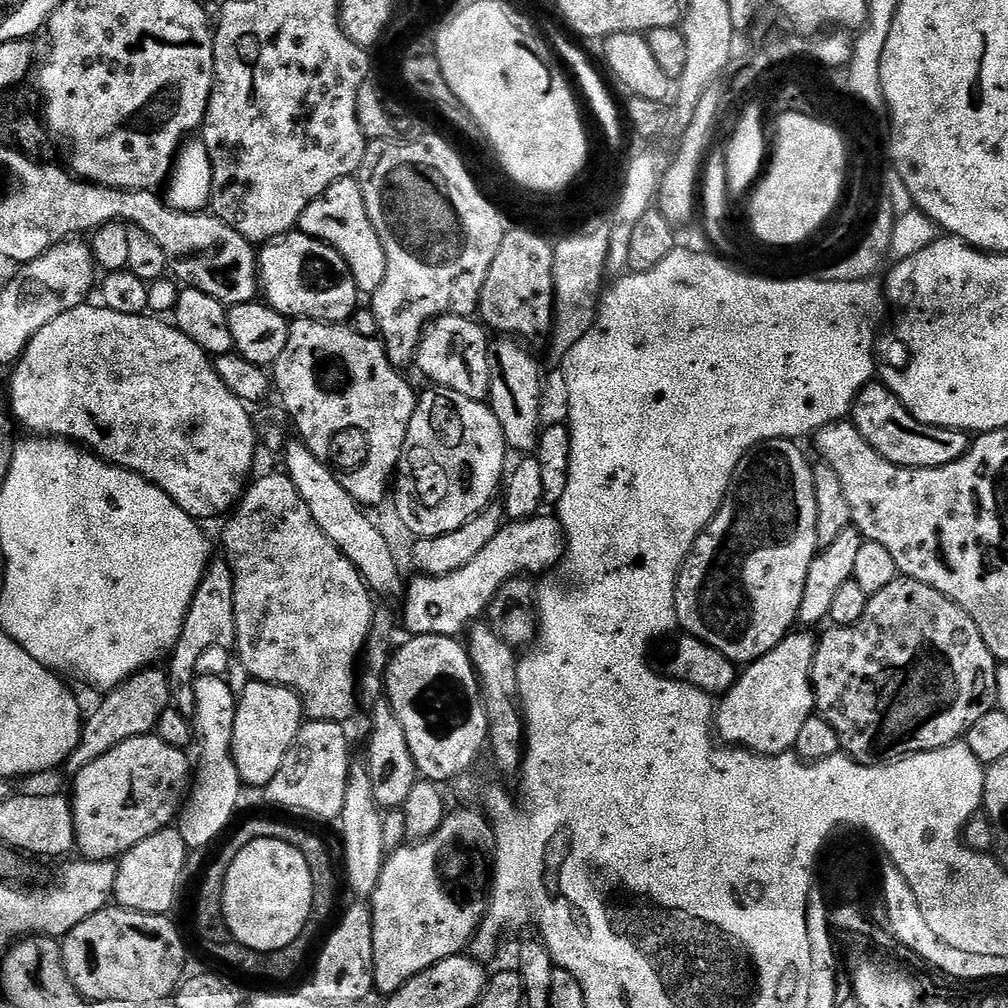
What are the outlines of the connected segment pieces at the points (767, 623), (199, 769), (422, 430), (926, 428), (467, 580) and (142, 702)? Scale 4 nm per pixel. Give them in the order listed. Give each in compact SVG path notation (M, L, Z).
M767 440L765 444L758 444L751 452L747 452L738 462L732 475L732 484L716 516L708 523L708 527L696 539L692 552L684 559L684 567L680 569L680 577L676 579L676 619L679 627L689 636L697 636L704 644L714 646L726 658L730 658L737 666L753 664L758 658L770 654L774 646L778 646L797 627L802 606L802 594L806 590L806 578L810 574L810 566L818 555L816 546L816 495L814 494L813 465L808 464L799 443L791 440Z
M203 674L197 675L195 677L195 681L193 683L194 690L194 702L196 703L192 711L190 713L190 719L194 725L195 735L198 737L198 748L200 744L200 765L197 763L194 768L194 779L190 784L190 791L182 805L182 811L178 816L178 827L180 829L180 833L182 834L182 838L186 842L186 846L190 850L196 850L196 848L204 848L208 843L211 842L212 839L215 838L216 835L219 834L220 831L223 830L224 827L227 826L228 823L232 820L232 815L236 812L236 807L240 804L240 788L242 789L242 781L240 779L240 775L238 774L238 766L234 766L234 758L232 757L232 739L234 738L234 718L236 717L236 702L238 699L237 689L234 687L231 688L230 685L227 684L226 681L223 680L220 676L203 676Z
M436 386L431 390L433 392L428 392L425 396L423 393L416 401L416 409L410 418L406 434L404 455L394 480L396 512L416 538L432 537L432 528L445 528L451 533L468 520L474 519L497 499L506 476L504 431L491 407L487 403L459 396L449 388Z
M870 382L856 395L852 404L850 422L886 458L903 468L937 468L946 466L968 453L970 436L956 428L939 428L933 424L918 422L906 410L906 406L883 382Z
M537 514L531 519L505 523L485 549L456 572L444 576L420 574L417 580L409 579L402 597L403 627L405 624L412 636L459 637L469 625L487 613L496 591L507 580L528 576L532 572L544 572L547 568L555 569L566 552L564 527L555 515L544 515Z
M160 666L145 668L142 672L136 672L128 680L124 680L107 693L108 696L92 712L92 717L83 721L80 730L80 741L76 748L68 755L66 768L69 768L72 774L78 773L94 758L102 758L114 746L126 742L130 738L146 736L156 731L158 718L172 704L171 686L168 682L168 672Z

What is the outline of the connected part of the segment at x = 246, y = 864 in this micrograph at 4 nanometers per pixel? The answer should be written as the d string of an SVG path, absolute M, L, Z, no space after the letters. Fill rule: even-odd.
M270 838L250 842L226 874L222 903L222 920L232 931L231 939L258 954L282 950L306 931L312 919L310 866L300 851L286 842Z

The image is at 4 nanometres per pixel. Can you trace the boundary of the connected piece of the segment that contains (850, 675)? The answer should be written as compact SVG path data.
M897 575L890 586L885 586L874 595L868 597L866 614L858 618L845 628L835 626L829 627L829 632L822 635L816 641L816 653L812 663L812 689L816 699L816 712L834 728L834 734L838 734L840 752L859 764L873 768L879 764L890 764L894 760L903 760L904 757L912 755L913 752L929 752L945 748L947 744L955 744L961 738L967 737L970 726L982 718L982 714L993 711L997 707L996 702L996 670L998 662L990 654L974 618L962 610L946 594L934 590L934 586L926 586L926 582L912 580L908 576Z

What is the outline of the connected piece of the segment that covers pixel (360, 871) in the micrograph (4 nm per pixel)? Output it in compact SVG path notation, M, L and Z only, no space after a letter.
M353 763L348 769L346 802L338 821L344 827L344 868L348 871L348 884L353 897L371 898L378 887L378 878L384 869L386 853L382 842L381 808L374 802L374 790L370 790L370 774L363 763Z

